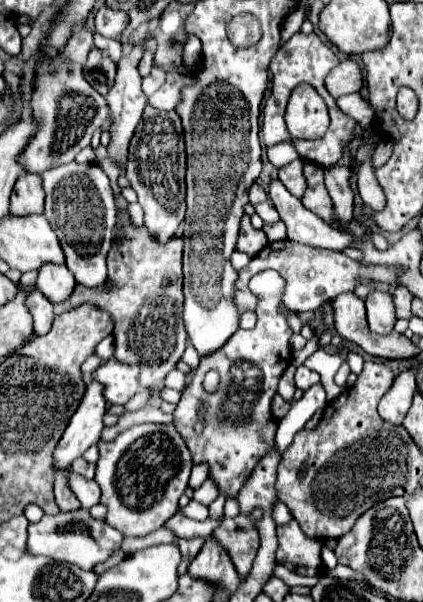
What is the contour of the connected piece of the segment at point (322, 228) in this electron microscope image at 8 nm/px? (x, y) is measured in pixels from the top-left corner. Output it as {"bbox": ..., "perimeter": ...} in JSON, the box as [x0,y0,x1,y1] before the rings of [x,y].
{"bbox":[268,179,358,251],"perimeter":[[[280,179],[270,181],[268,197],[288,227],[288,239],[294,239],[296,243],[314,243],[314,247],[330,247],[342,251],[358,241],[354,233],[334,229],[316,213],[308,211],[298,197],[286,191]]]}

